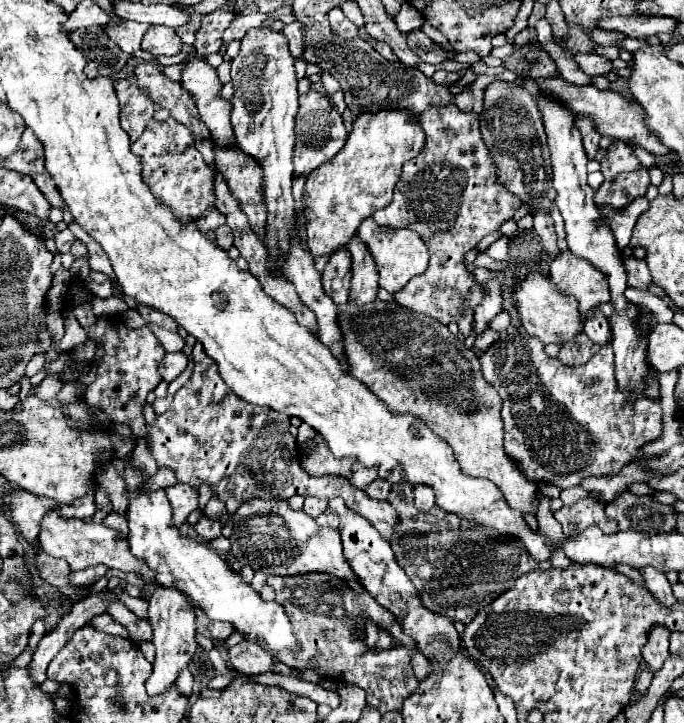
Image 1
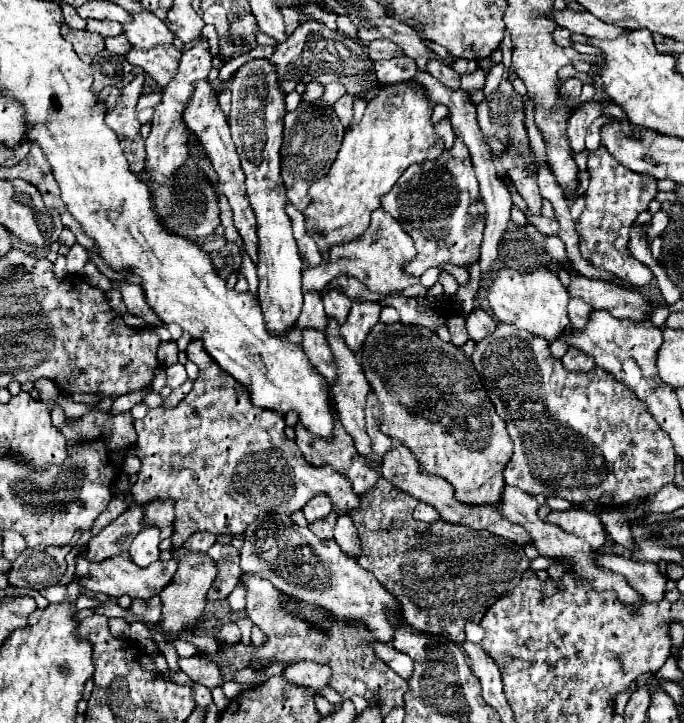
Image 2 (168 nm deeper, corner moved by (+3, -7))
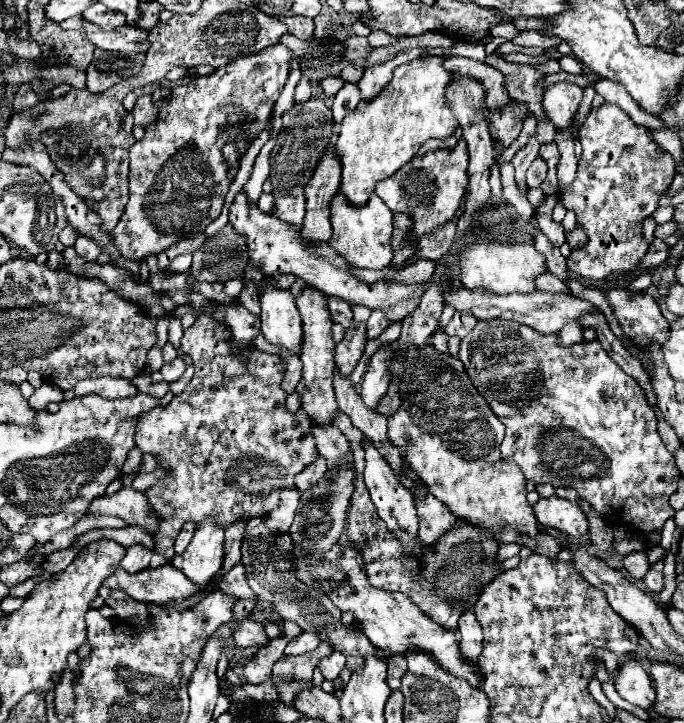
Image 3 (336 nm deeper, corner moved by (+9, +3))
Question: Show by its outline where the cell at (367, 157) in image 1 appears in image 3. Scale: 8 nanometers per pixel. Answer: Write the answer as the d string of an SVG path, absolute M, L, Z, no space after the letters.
M444 58L414 60L412 64L398 66L392 82L372 102L360 102L356 112L344 118L336 152L342 158L340 190L350 204L364 206L376 182L390 178L404 162L410 162L426 140L446 140L456 132L458 122L446 102L446 88L452 80L454 74L444 68Z

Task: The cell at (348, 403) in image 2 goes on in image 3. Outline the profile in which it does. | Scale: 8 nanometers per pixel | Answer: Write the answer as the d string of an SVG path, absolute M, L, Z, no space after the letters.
M368 444L366 448L366 470L364 470L364 482L368 486L370 498L376 506L378 516L386 522L388 530L400 540L400 542L412 542L418 536L418 516L416 516L416 506L414 506L414 498L412 492L406 490L398 478L394 476L392 468L388 466L388 462L380 456L380 452Z

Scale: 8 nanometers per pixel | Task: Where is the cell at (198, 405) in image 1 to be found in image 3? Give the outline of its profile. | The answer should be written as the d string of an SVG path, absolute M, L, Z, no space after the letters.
M200 314L194 322L194 326L190 326L184 336L182 336L182 352L188 354L192 360L194 360L194 378L190 380L190 384L186 386L186 390L178 396L174 396L174 400L166 406L166 408L152 408L148 414L144 414L144 418L140 418L140 426L136 430L136 446L142 450L142 452L150 452L158 458L160 466L162 468L170 468L170 474L164 478L164 480L158 480L156 486L152 486L150 490L146 490L146 498L148 498L148 504L150 504L150 510L154 510L158 514L158 528L152 532L154 536L154 550L162 556L166 556L168 560L174 558L174 540L178 536L178 532L182 530L182 526L186 522L202 522L206 516L214 516L222 528L228 528L236 518L240 516L264 516L272 510L278 508L280 504L280 492L284 488L292 488L294 486L294 476L304 468L308 466L310 462L314 462L318 458L318 450L316 450L316 444L314 444L314 438L312 438L312 422L308 416L304 416L300 410L290 414L286 410L286 392L280 388L280 382L282 382L282 360L274 354L266 354L266 352L260 352L256 348L244 348L244 350L236 350L234 354L234 348L228 344L230 340L230 334L228 334L228 326L224 322L218 322L216 318L208 316L208 314Z

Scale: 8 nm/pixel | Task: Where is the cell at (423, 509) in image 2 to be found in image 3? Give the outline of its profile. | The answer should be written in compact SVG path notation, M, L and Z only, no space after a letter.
M430 494L424 498L424 502L416 500L416 508L420 518L420 538L426 546L436 544L456 524L456 518L452 518Z

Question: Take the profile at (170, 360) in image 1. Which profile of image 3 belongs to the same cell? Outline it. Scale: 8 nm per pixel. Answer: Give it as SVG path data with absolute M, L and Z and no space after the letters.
M178 356L178 358L176 358L176 360L172 360L170 364L164 364L160 372L162 372L164 382L176 382L176 380L180 380L180 378L182 378L184 370L186 370L186 362L184 362L184 358L182 358L182 356Z

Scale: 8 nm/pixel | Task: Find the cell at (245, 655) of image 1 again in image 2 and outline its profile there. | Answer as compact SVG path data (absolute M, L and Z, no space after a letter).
M296 662L284 668L282 678L300 686L320 690L326 686L326 680L330 680L330 668L322 664L314 664L314 662Z

